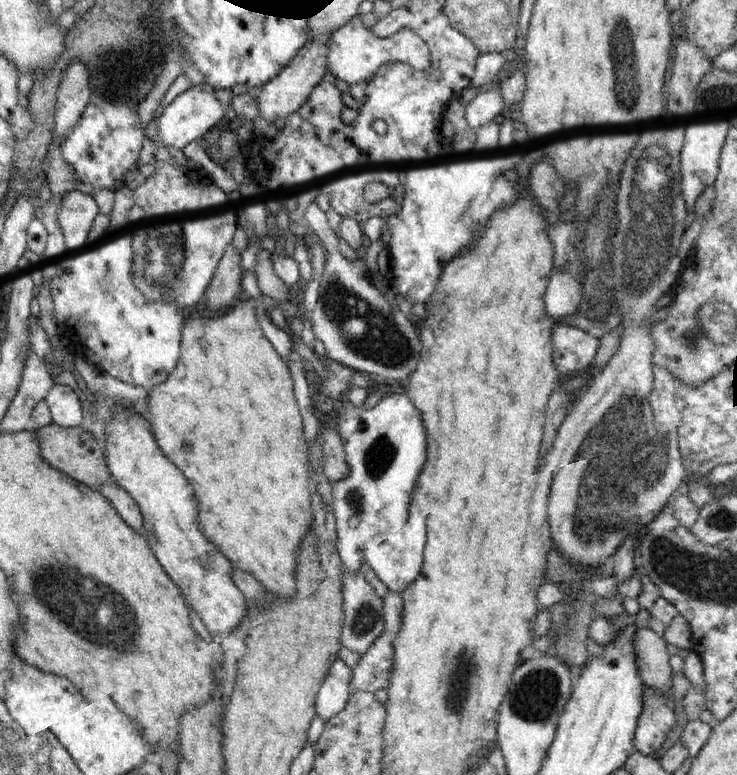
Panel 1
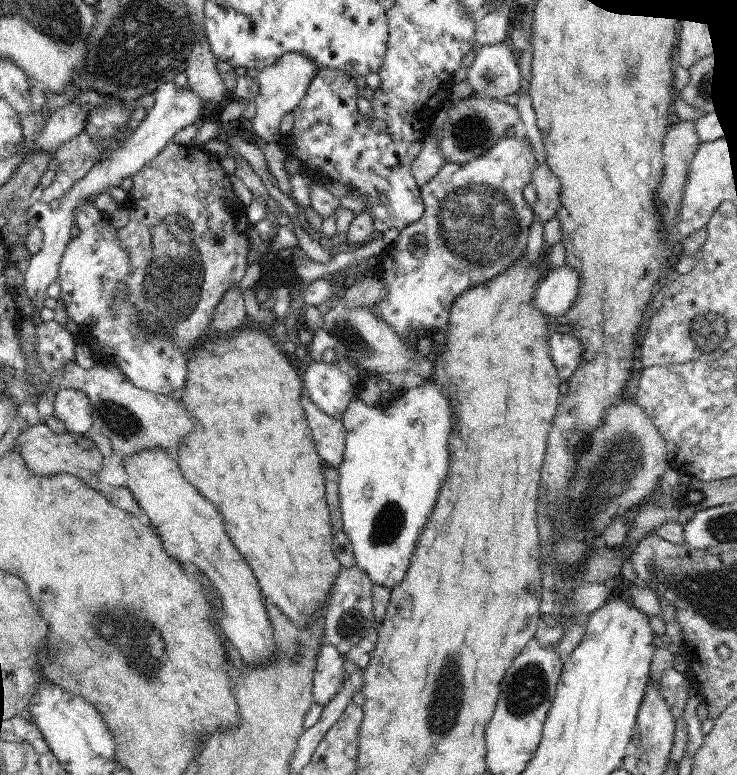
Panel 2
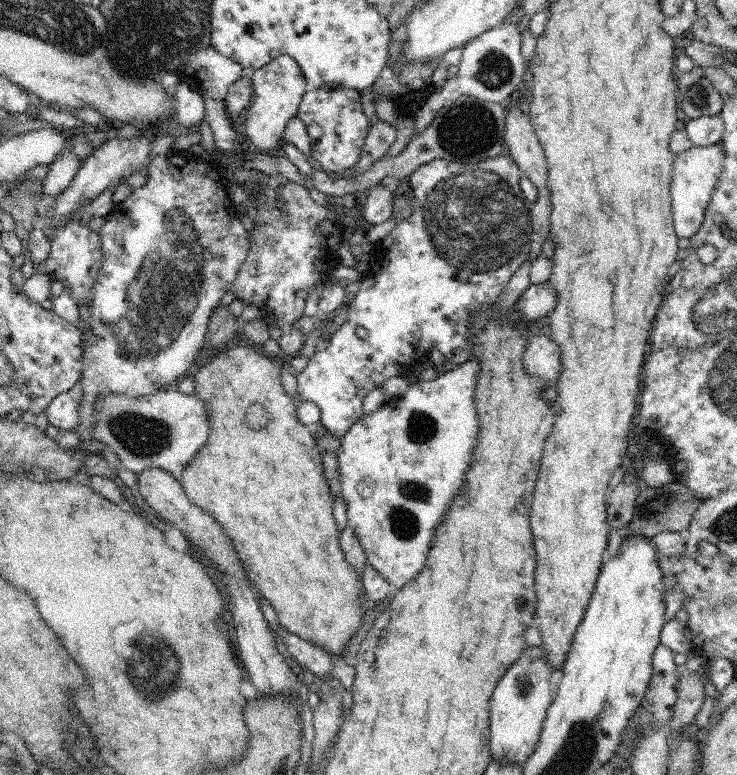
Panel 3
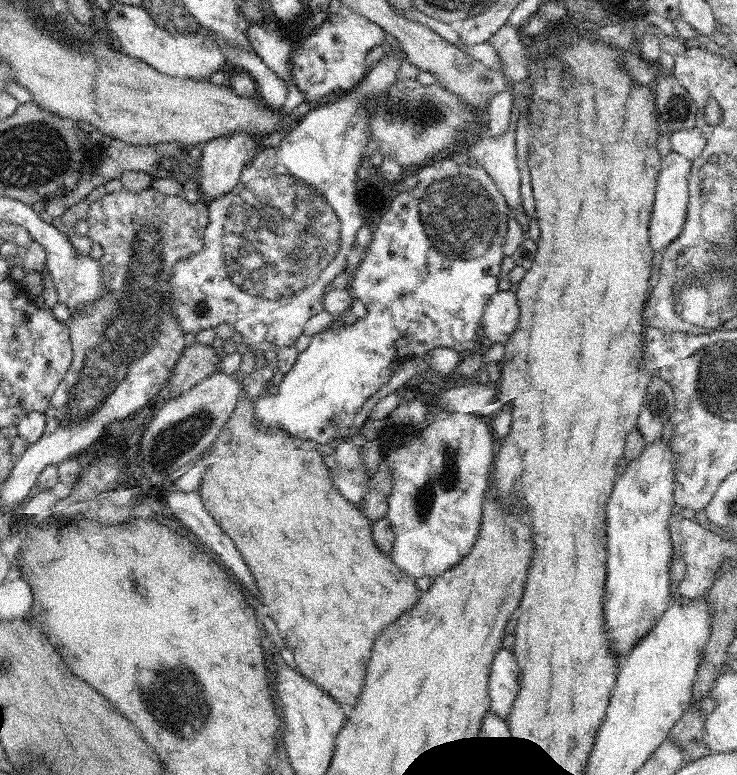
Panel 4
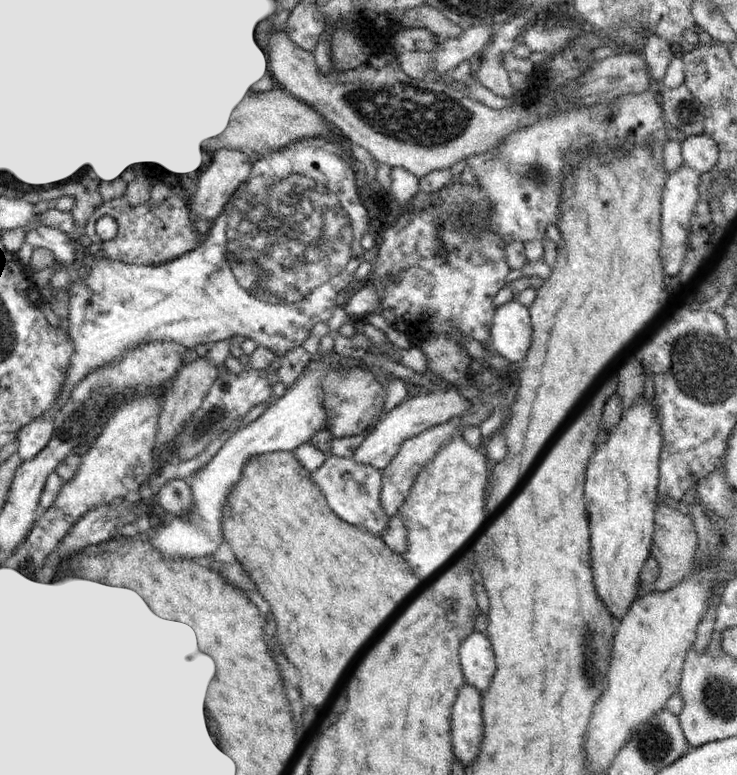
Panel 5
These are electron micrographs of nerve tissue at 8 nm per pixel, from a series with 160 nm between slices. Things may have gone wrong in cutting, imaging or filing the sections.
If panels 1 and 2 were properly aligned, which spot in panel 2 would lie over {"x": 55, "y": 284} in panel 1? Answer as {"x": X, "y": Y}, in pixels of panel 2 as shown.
{"x": 69, "y": 295}

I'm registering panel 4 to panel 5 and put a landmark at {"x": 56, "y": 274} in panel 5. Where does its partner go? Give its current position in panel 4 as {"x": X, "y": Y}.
{"x": 45, "y": 274}

